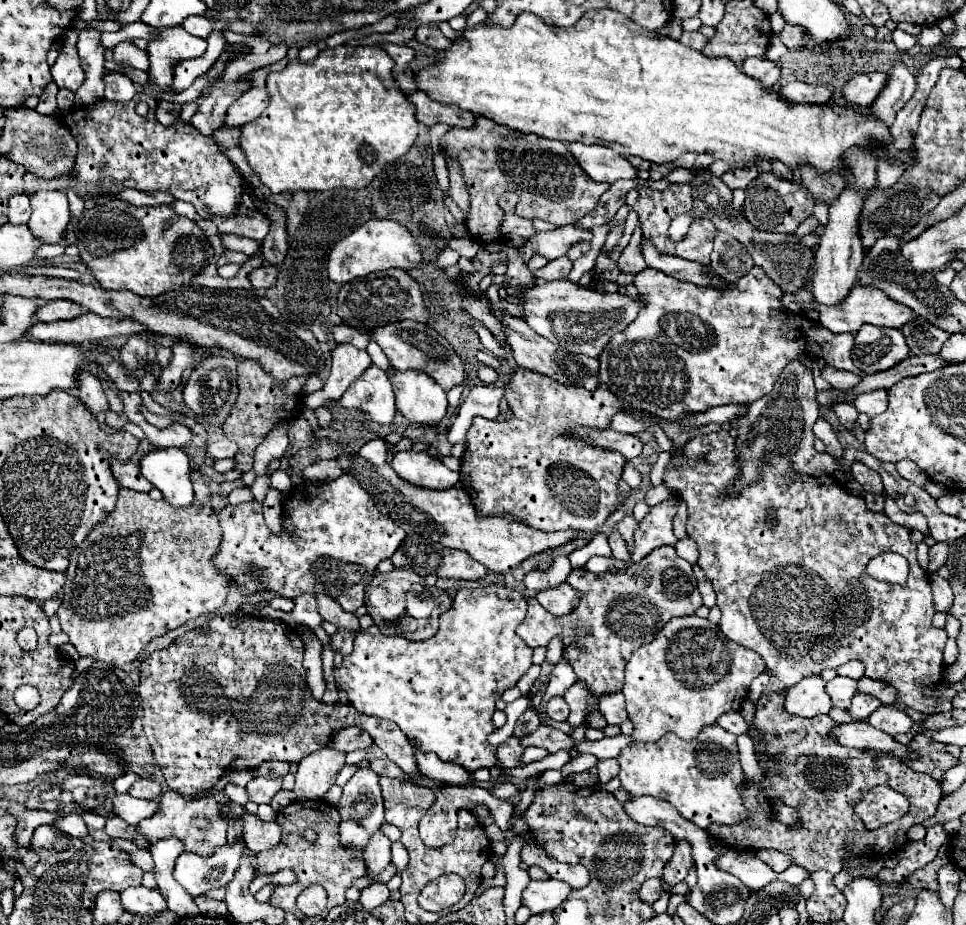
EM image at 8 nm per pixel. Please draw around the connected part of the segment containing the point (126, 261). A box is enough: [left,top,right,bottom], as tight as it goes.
[77,200,265,296]

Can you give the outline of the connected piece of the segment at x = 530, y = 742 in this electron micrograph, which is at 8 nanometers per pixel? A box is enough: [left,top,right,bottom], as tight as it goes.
[519,726,575,754]

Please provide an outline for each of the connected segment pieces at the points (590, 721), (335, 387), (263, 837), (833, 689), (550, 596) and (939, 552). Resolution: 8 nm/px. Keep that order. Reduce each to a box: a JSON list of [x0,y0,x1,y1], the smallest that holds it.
[[585,708,607,730],[303,344,371,433],[221,804,281,852],[825,676,857,710],[537,584,579,616],[927,542,949,574]]

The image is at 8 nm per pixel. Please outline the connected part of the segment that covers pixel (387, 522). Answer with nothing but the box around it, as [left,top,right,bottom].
[213,474,405,612]

